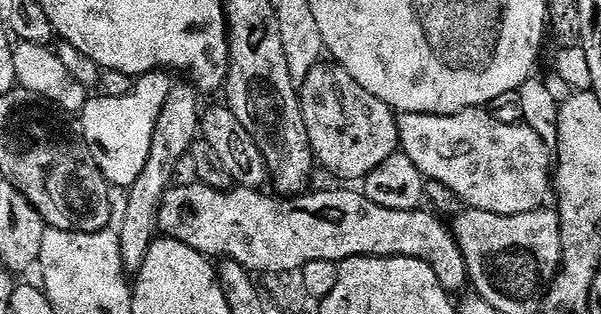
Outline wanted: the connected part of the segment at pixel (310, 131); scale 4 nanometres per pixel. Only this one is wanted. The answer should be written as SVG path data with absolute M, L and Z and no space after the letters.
M317 66L306 74L298 88L300 113L319 167L344 180L360 182L400 148L398 116L386 102L362 90L343 68L331 67Z

